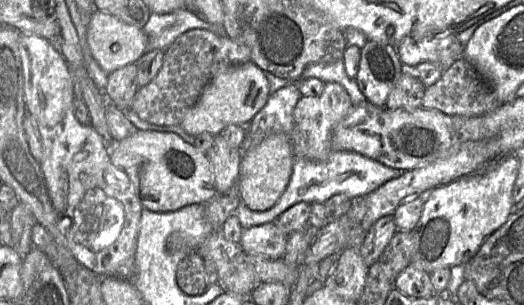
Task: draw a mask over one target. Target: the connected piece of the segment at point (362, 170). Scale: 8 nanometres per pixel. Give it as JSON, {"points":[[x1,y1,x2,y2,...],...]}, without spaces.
{"points":[[333,151,324,161,312,161,298,157,294,161,289,183,273,207,266,211,253,211,242,199,239,199,236,214,242,229,260,226,275,222,284,211,299,202,324,204,336,194,345,194,352,200,365,197,387,181,400,176,402,172,356,152]]}

